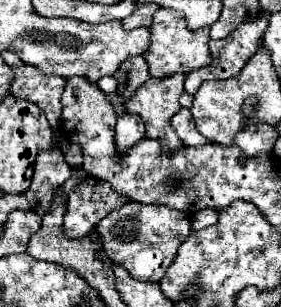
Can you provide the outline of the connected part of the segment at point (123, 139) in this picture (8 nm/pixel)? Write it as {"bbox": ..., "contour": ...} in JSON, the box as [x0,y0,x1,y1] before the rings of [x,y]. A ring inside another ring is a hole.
{"bbox":[115,115,145,151],"contour":[[[121,115],[115,127],[115,143],[119,151],[129,149],[131,145],[135,145],[137,141],[141,141],[145,137],[145,125],[141,123],[139,115]]]}

